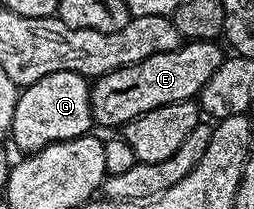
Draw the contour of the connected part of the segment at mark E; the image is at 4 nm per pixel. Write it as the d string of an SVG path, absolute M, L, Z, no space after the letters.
M186 41L176 51L152 55L135 65L108 71L90 86L90 106L94 125L117 130L144 111L168 107L168 103L193 101L201 93L204 83L216 75L216 67L224 60L223 46L218 41Z

